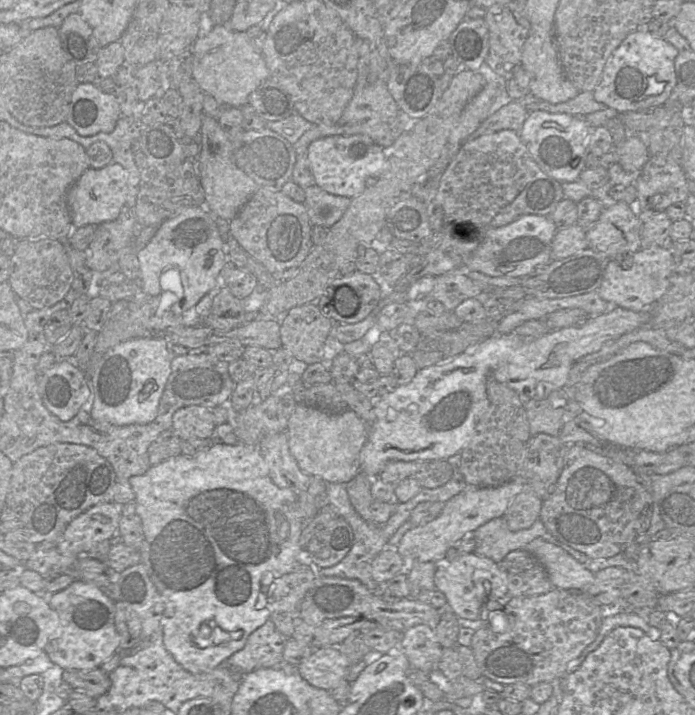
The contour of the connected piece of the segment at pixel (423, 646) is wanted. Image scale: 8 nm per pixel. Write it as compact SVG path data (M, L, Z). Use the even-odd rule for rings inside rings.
M418 624L405 629L403 633L401 651L410 665L424 673L438 672L443 647L434 630L426 624Z

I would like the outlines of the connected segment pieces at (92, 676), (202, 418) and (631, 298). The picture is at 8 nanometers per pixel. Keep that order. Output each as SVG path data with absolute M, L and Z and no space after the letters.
M100 667L89 670L65 670L62 679L73 690L85 692L91 697L97 697L109 690L111 686L109 674Z
M183 407L173 415L172 430L182 441L210 439L215 427L211 409L206 407Z
M654 244L633 250L626 266L611 261L605 268L602 284L598 290L601 297L623 308L644 313L645 310L668 289L675 270L674 253L666 244Z

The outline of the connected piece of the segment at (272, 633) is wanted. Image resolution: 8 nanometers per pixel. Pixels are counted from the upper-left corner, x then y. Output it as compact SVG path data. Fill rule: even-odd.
M269 619L249 635L245 646L233 653L226 663L241 674L273 667L284 661L283 649L287 639Z

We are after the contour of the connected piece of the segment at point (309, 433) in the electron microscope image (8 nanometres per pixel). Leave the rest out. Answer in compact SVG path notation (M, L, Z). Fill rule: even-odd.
M297 404L288 417L286 435L290 453L303 472L326 483L339 484L346 484L360 473L359 454L366 441L367 424L352 410L331 414L310 404Z

